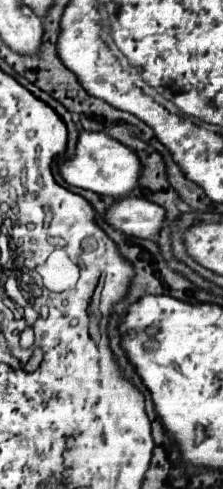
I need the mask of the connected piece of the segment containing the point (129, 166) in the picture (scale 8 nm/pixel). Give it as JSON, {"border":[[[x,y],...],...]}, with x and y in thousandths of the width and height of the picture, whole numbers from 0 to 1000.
{"border":[[[368,270],[350,282],[332,323],[314,331],[269,335],[269,352],[278,352],[287,368],[323,380],[413,389],[457,401],[556,405],[556,401],[592,397],[592,389],[619,380],[628,356],[637,356],[637,335],[601,307],[583,307],[574,299],[538,294],[529,286],[475,278],[466,270]]]}

